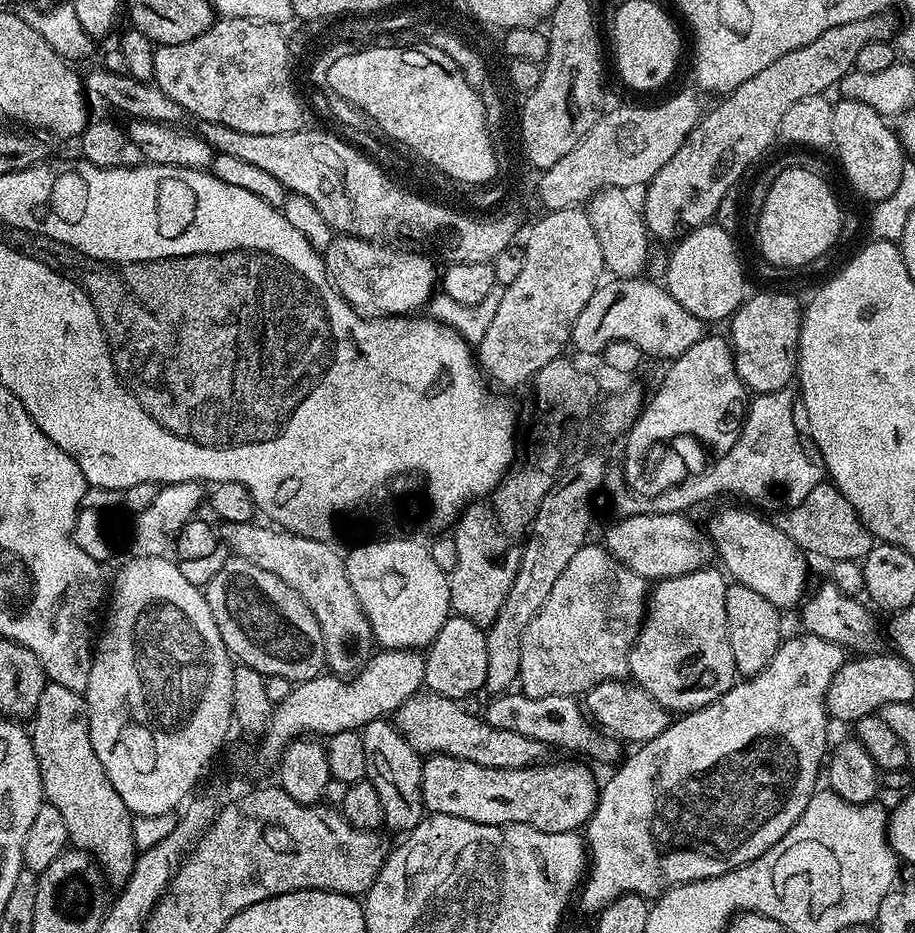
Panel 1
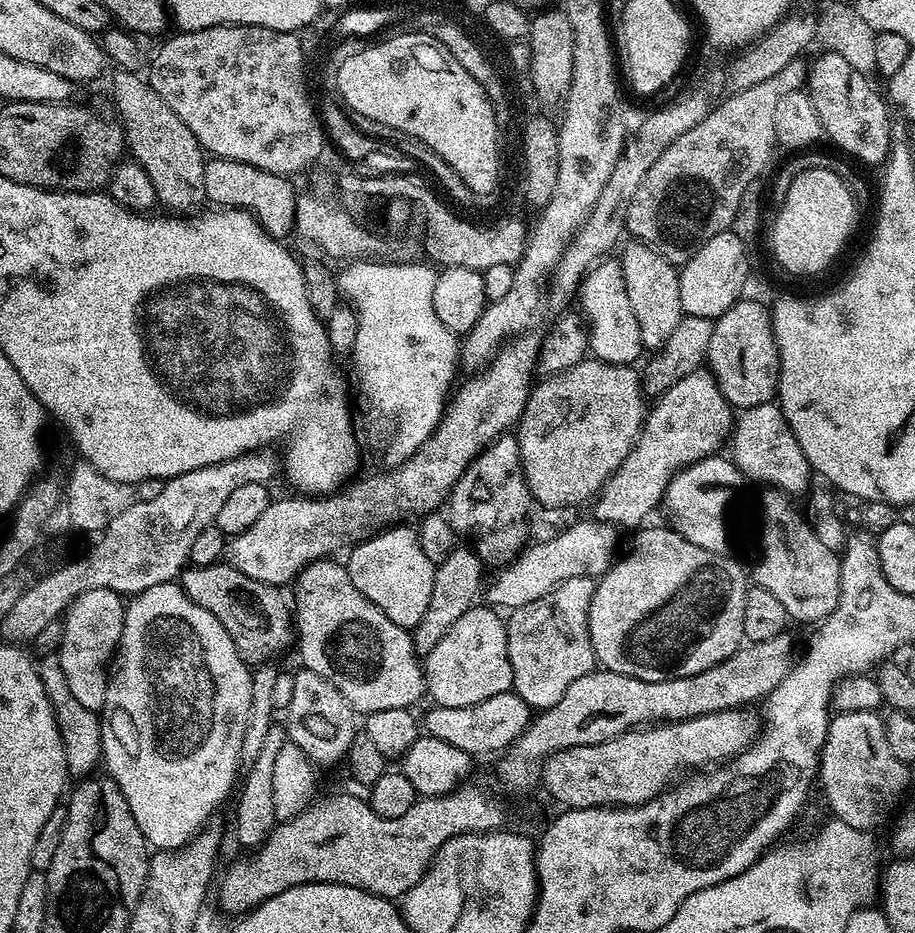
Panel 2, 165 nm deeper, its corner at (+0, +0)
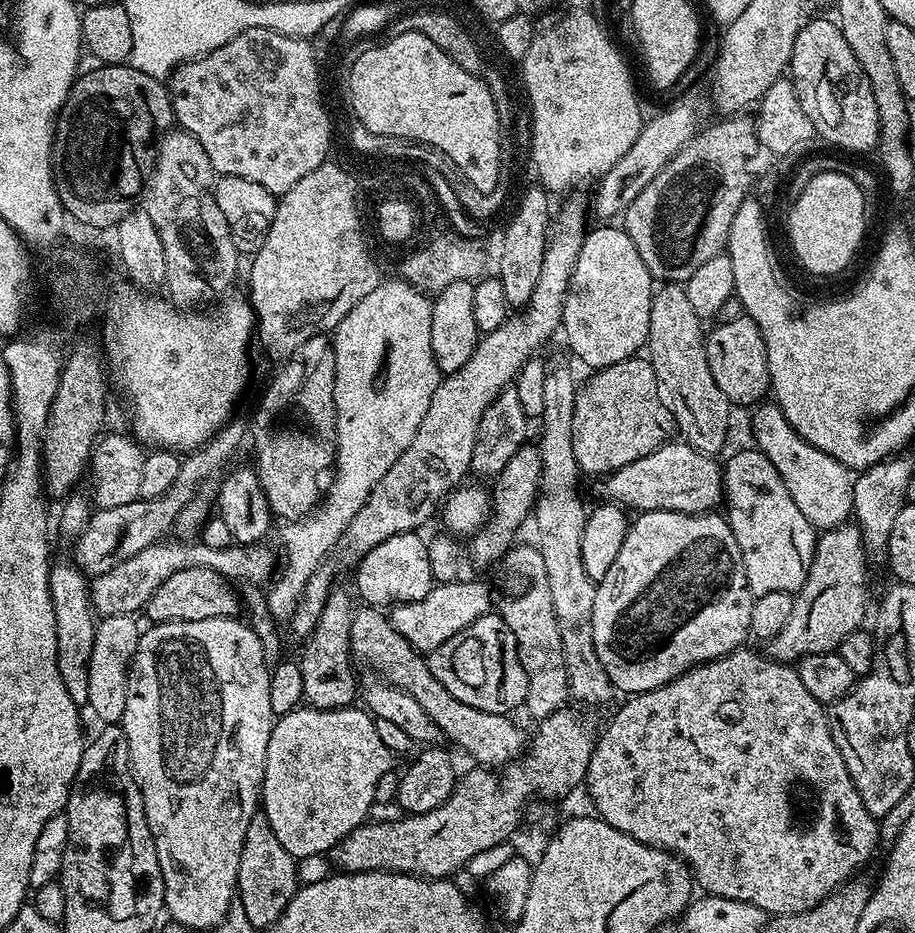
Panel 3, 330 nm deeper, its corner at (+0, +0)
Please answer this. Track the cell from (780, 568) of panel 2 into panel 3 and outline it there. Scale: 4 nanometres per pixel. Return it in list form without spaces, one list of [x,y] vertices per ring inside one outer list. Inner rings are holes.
[[[749,446],[741,452],[734,453],[728,461],[723,461],[722,471],[724,473],[723,503],[726,508],[728,504],[726,519],[734,534],[734,542],[738,542],[738,550],[742,550],[742,566],[746,570],[746,582],[753,597],[775,592],[793,594],[799,592],[810,574],[818,539],[817,529],[813,528],[806,514],[798,510],[794,498],[790,498],[790,490],[786,490],[786,482],[782,482],[778,470],[774,470],[774,462],[770,462],[770,458],[766,458],[766,454],[762,454],[759,448]]]

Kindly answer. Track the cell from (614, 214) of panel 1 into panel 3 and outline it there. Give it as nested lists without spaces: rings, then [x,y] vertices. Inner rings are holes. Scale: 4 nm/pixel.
[[[676,282],[661,283],[652,293],[646,358],[654,366],[654,374],[670,401],[679,435],[684,435],[683,443],[715,457],[728,440],[728,423],[734,408],[726,394],[718,390],[714,374],[710,374],[704,345],[706,328],[700,324],[703,324],[702,317],[694,314],[684,287]]]

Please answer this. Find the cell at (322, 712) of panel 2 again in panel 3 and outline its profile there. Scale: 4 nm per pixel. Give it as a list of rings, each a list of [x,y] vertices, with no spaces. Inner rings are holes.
[[[334,586],[326,598],[326,605],[314,630],[303,644],[301,656],[298,656],[299,670],[302,671],[302,684],[305,703],[309,707],[330,709],[349,707],[358,692],[358,682],[354,680],[354,669],[349,646],[349,632],[352,629],[351,593],[341,586]]]

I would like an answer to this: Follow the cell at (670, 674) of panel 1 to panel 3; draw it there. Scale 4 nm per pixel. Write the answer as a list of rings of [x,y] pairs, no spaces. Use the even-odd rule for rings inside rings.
[[[642,512],[629,523],[626,542],[622,542],[614,566],[596,585],[592,615],[594,650],[613,689],[621,688],[624,694],[649,692],[700,664],[730,654],[749,639],[754,597],[746,582],[742,550],[734,542],[727,519],[716,515],[720,514]]]

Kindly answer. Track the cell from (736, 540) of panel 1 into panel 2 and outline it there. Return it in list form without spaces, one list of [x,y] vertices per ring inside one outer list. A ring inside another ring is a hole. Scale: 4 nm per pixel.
[[[724,454],[707,456],[686,466],[670,482],[664,495],[662,508],[663,511],[668,511],[667,523],[675,532],[682,534],[682,538],[694,542],[694,546],[702,546],[702,550],[711,552],[727,553],[729,551],[728,539],[731,538],[732,531],[736,528],[732,519],[739,514],[739,504],[744,500],[744,484],[746,485],[746,478],[736,469],[736,465],[732,463],[731,459]]]

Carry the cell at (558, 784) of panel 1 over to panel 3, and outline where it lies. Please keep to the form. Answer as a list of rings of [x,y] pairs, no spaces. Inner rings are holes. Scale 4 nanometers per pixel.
[[[309,706],[295,708],[292,712],[287,712],[285,716],[279,717],[272,725],[270,734],[270,746],[266,746],[266,766],[264,767],[264,782],[262,785],[262,814],[266,822],[270,822],[270,830],[274,830],[274,838],[294,857],[302,856],[324,856],[331,853],[332,847],[342,838],[349,836],[357,826],[365,823],[369,819],[368,811],[376,800],[374,798],[374,786],[382,774],[393,771],[394,753],[386,750],[386,746],[378,738],[376,720],[363,707],[349,706],[344,708],[320,709]]]

